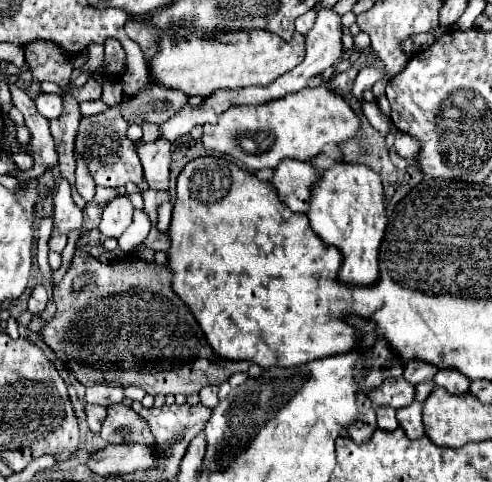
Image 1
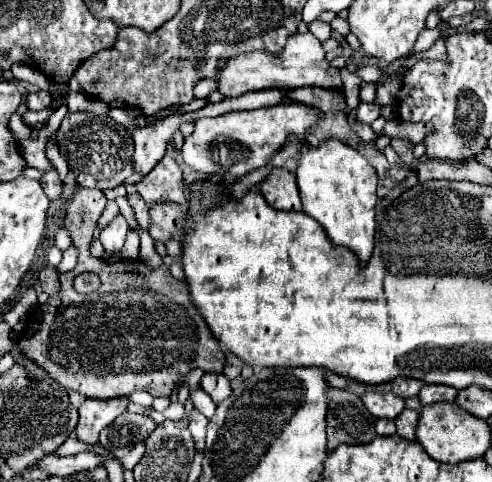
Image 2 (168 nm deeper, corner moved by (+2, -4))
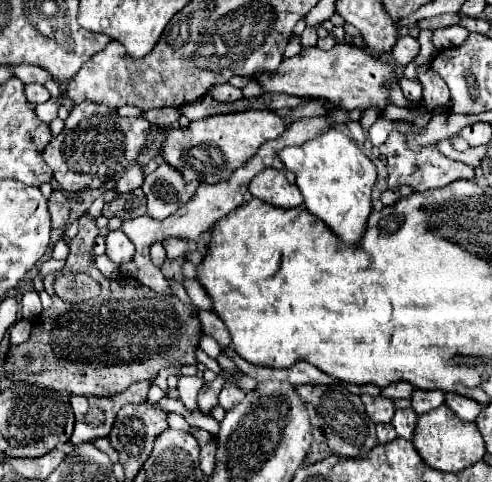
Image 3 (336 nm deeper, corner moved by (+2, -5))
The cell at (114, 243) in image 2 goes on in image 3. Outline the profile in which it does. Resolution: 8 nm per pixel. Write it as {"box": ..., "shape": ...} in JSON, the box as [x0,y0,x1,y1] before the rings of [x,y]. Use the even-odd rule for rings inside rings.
{"box":[105,230,135,264],"shape":[[[123,230],[109,232],[109,234],[105,236],[105,244],[107,244],[107,256],[109,256],[113,262],[123,264],[123,262],[133,260],[135,246],[133,246],[133,242],[125,236]]]}

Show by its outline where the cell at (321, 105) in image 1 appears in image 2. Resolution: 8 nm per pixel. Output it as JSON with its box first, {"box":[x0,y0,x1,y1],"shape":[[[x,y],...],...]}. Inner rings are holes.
{"box":[181,101,315,179],"shape":[[[291,101],[253,111],[231,111],[213,119],[195,121],[193,133],[185,137],[181,145],[181,155],[185,165],[189,165],[193,171],[217,175],[221,179],[237,179],[253,169],[267,165],[271,155],[275,155],[283,147],[289,135],[297,133],[297,137],[303,139],[305,131],[315,123],[315,109]]]}

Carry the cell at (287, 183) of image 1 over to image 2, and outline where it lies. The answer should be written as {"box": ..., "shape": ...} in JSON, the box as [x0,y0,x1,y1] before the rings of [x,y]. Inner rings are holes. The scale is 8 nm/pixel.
{"box":[259,167,301,211],"shape":[[[275,167],[267,179],[259,185],[261,195],[273,209],[301,211],[301,199],[295,175],[283,167]]]}

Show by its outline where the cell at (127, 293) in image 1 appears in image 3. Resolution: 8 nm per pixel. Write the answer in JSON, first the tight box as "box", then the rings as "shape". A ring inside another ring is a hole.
{"box":[5,214,203,396],"shape":[[[83,214],[83,216],[79,218],[79,232],[77,232],[77,236],[69,242],[71,252],[69,252],[69,258],[67,258],[65,268],[63,268],[61,272],[87,272],[91,278],[95,278],[95,280],[101,284],[101,294],[99,294],[95,300],[85,300],[85,302],[75,304],[75,302],[63,300],[63,298],[59,298],[59,296],[55,294],[55,290],[53,290],[53,284],[55,284],[55,278],[57,278],[55,274],[45,276],[45,290],[47,290],[47,294],[51,296],[53,304],[51,304],[49,310],[43,310],[43,312],[37,316],[37,320],[33,322],[33,332],[31,332],[31,336],[29,336],[27,342],[9,348],[9,352],[7,352],[7,362],[5,362],[5,372],[7,372],[7,376],[11,376],[11,378],[15,378],[15,380],[23,380],[23,382],[27,382],[27,384],[35,384],[35,386],[43,386],[43,388],[53,388],[53,390],[59,390],[59,392],[69,392],[69,394],[75,394],[75,396],[115,396],[115,394],[123,392],[127,386],[131,386],[133,382],[151,382],[151,384],[153,384],[155,378],[157,378],[157,374],[159,374],[159,370],[163,370],[163,368],[169,368],[169,366],[177,366],[177,368],[179,368],[179,366],[183,366],[183,364],[197,364],[195,352],[197,352],[197,348],[199,348],[199,340],[201,340],[201,334],[203,334],[197,308],[191,306],[191,304],[183,304],[177,296],[157,294],[155,290],[143,286],[137,278],[131,278],[131,276],[121,276],[121,278],[115,278],[115,280],[105,278],[105,276],[97,270],[95,260],[93,260],[93,250],[91,250],[93,246],[91,246],[91,236],[89,236],[89,234],[91,234],[91,230],[97,230],[97,228],[89,228],[89,226],[95,226],[95,220],[93,220],[89,214]]]}

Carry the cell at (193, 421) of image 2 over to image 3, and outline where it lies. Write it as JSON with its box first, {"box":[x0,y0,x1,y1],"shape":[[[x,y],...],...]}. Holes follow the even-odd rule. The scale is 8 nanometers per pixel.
{"box":[177,376,203,412],"shape":[[[181,376],[181,380],[179,380],[177,390],[179,390],[181,402],[185,404],[185,408],[189,412],[197,412],[199,410],[199,406],[197,406],[197,394],[199,394],[201,386],[203,386],[203,382],[201,382],[199,376]]]}

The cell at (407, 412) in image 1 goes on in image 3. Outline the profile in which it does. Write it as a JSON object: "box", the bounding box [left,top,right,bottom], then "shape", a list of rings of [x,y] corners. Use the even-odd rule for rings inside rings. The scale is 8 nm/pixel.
{"box":[391,408,417,440],"shape":[[[413,408],[397,410],[391,422],[393,422],[393,426],[395,426],[395,430],[401,438],[405,438],[405,440],[413,438],[413,430],[415,430],[415,424],[417,424],[417,414],[413,412]]]}

